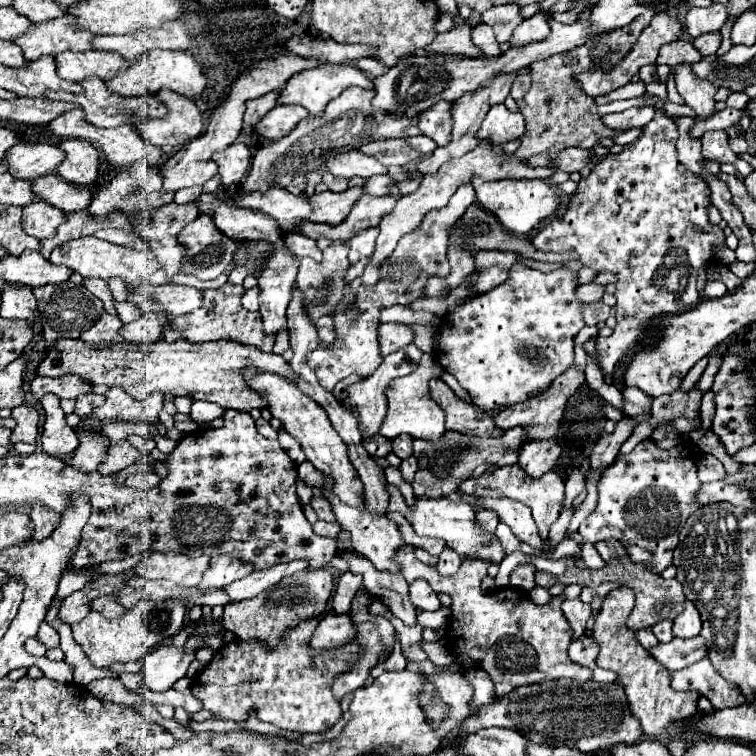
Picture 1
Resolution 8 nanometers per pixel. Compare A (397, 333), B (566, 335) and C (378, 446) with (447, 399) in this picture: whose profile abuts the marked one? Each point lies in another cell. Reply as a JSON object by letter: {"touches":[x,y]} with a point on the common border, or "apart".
{"A":"apart","B":{"touches":[478,407]},"C":"apart"}

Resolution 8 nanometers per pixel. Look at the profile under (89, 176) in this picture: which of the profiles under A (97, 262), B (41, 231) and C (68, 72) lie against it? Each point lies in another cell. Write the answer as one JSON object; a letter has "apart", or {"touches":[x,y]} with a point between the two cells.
{"A":"apart","B":"apart","C":"apart"}

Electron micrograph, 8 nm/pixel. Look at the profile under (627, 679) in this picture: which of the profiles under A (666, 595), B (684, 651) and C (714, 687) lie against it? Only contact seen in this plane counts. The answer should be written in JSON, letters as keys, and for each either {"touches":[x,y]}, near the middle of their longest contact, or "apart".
{"A":{"touches":[632,609]},"B":{"touches":[659,662]},"C":{"touches":[681,690]}}

